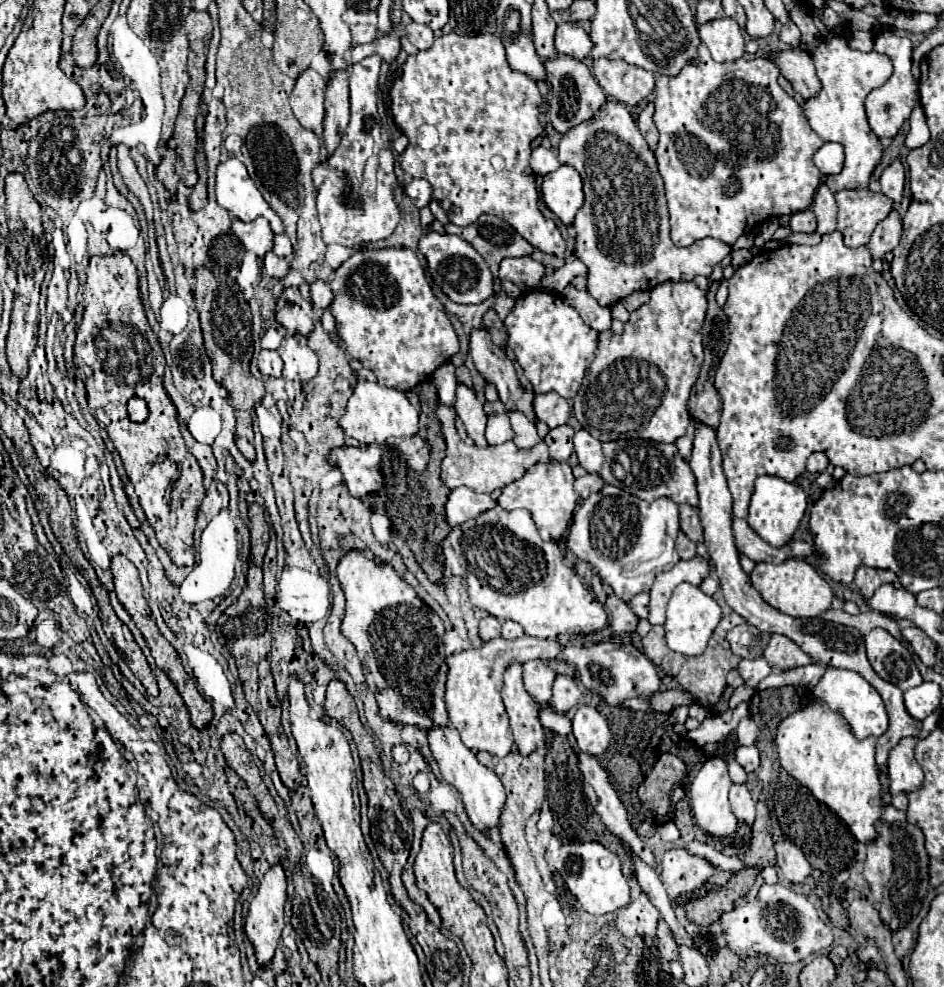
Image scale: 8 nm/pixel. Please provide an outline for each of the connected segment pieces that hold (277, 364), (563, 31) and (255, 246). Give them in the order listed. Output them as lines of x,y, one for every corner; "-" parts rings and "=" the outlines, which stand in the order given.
260,351
260,355
258,355
258,369
260,369
260,373
262,373
262,375
280,377
280,375
282,375
282,367
284,367
284,361
280,359
278,351
=
560,23
556,29
556,39
554,39
556,51
570,55
574,59
584,59
588,57
592,49
592,41
588,33
578,25
578,23
=
256,217
254,221
250,223
242,223
240,219
234,219
232,221
232,231
236,233
236,237
240,239
240,243
256,253
258,257
264,257
266,251
272,249
272,239
274,239
274,233
270,229
270,223
264,219
264,217

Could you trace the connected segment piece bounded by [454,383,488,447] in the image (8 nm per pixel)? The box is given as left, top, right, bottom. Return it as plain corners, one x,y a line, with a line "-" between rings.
458,383
456,387
456,403
454,409
458,417
464,421
464,427
468,431
468,437
476,441
478,447
486,447
484,427
486,427
486,413
482,409
482,403
476,399
474,389
466,387
464,383

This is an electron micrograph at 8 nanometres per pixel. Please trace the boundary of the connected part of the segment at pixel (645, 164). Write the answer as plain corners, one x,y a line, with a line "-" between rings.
606,101
598,115
566,131
558,145
558,157
560,163
572,165
580,173
584,183
586,201
576,213
574,221
574,229
578,233
574,251
576,257
588,267
588,293
602,307
610,307
612,303
624,299
634,291
648,291
650,287
664,281
692,281
696,275
708,277
712,269
722,263
722,259
732,251
730,245
714,237
698,239
690,247
676,247
670,241
664,181
658,173
654,153
638,131
638,125
634,123
626,105
622,105
620,101

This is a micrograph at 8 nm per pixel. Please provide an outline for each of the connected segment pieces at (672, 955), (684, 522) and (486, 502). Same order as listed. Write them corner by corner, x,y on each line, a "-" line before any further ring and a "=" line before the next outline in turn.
658,921
658,933
656,933
656,947
658,947
658,955
664,961
676,961
678,959
678,945
674,941
674,935
670,933
670,927
666,925
666,921
=
680,505
680,525
682,531
690,537
690,541
694,543
702,543
704,535
702,535
702,523
698,517
698,511
690,505
=
468,487
452,489
446,501
446,521
450,527
462,525
472,517
478,517
482,511
494,507
494,501
486,493
476,493

